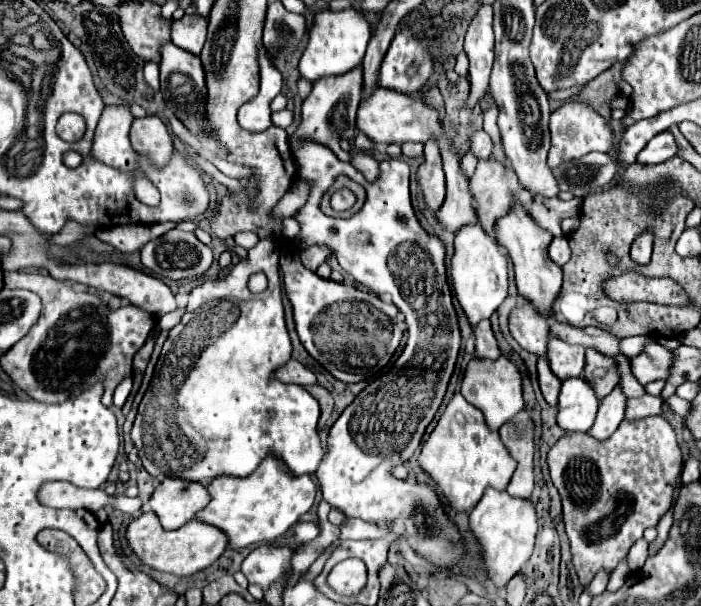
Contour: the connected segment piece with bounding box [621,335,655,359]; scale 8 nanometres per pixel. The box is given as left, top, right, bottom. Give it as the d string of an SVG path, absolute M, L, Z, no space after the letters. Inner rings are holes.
M625 337L623 341L621 341L621 351L623 351L623 355L627 355L629 359L633 359L633 355L639 355L639 353L643 353L643 349L647 347L647 343L653 343L655 339L653 337Z

